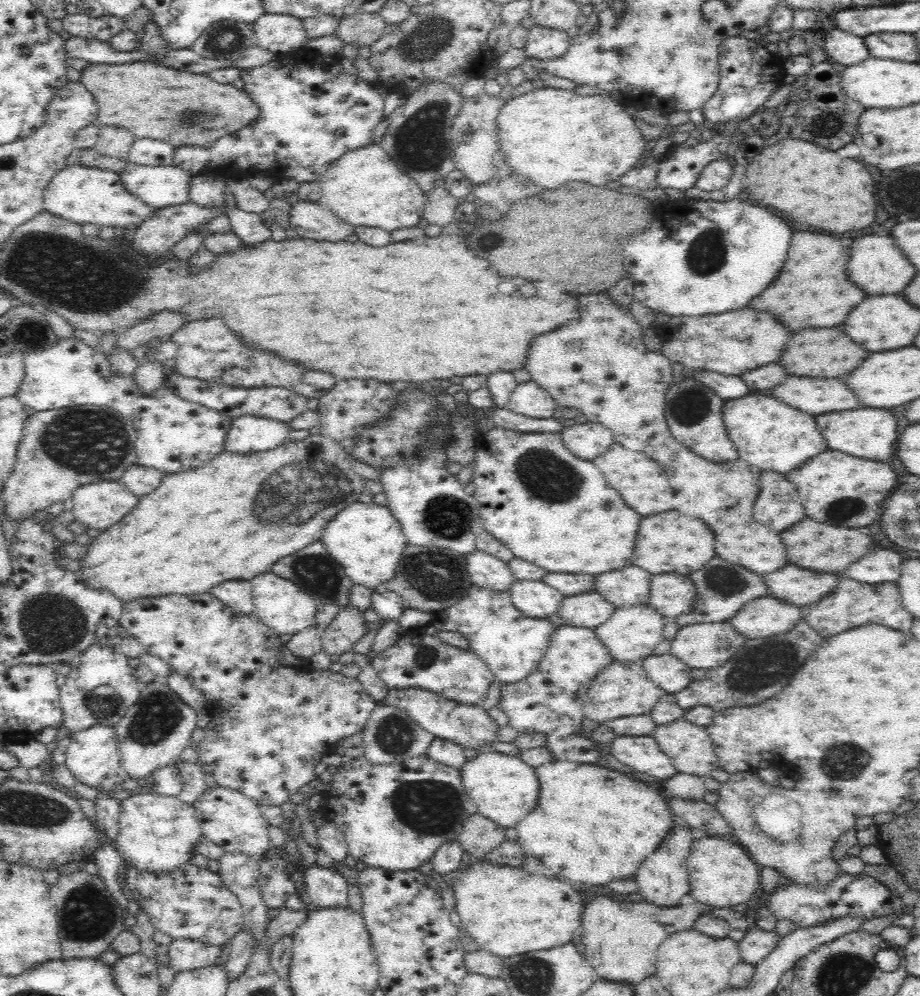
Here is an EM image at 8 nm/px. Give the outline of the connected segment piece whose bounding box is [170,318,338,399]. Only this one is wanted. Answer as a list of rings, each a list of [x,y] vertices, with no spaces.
[[[220,318],[185,322],[171,334],[170,340],[178,345],[175,354],[177,372],[188,378],[244,388],[284,387],[308,399],[324,396],[338,380],[330,374],[324,374],[324,371],[306,370],[304,366],[296,366],[294,362],[244,345],[238,337],[234,338],[232,331]]]

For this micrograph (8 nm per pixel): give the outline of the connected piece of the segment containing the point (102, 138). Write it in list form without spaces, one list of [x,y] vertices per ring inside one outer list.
[[[110,125],[100,126],[99,138],[93,150],[99,155],[122,160],[127,159],[134,142],[135,139],[128,129]]]

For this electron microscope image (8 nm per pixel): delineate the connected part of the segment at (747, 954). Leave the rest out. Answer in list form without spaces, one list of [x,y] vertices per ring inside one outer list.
[[[761,930],[746,932],[743,938],[738,941],[741,952],[741,960],[756,964],[761,962],[770,952],[776,948],[782,936],[776,930]]]

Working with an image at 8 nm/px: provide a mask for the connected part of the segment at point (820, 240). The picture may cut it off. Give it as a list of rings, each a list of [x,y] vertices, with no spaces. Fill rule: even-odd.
[[[794,232],[788,260],[784,262],[778,278],[758,298],[752,298],[750,308],[772,314],[792,332],[808,326],[828,328],[842,324],[846,314],[864,300],[862,290],[848,280],[846,262],[848,250],[840,246],[838,240],[824,234]]]

